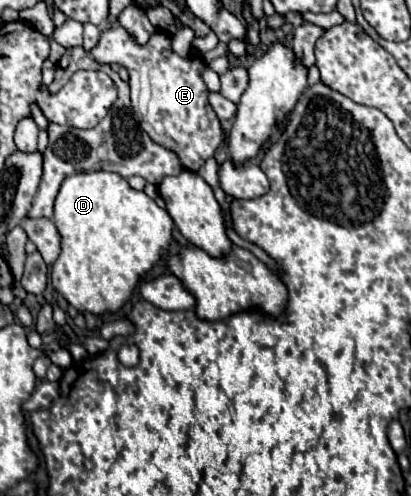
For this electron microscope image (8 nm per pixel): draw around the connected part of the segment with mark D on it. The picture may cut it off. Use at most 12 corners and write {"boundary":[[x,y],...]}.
{"boundary":[[115,172],[65,178],[51,282],[95,316],[161,260],[173,218]]}

